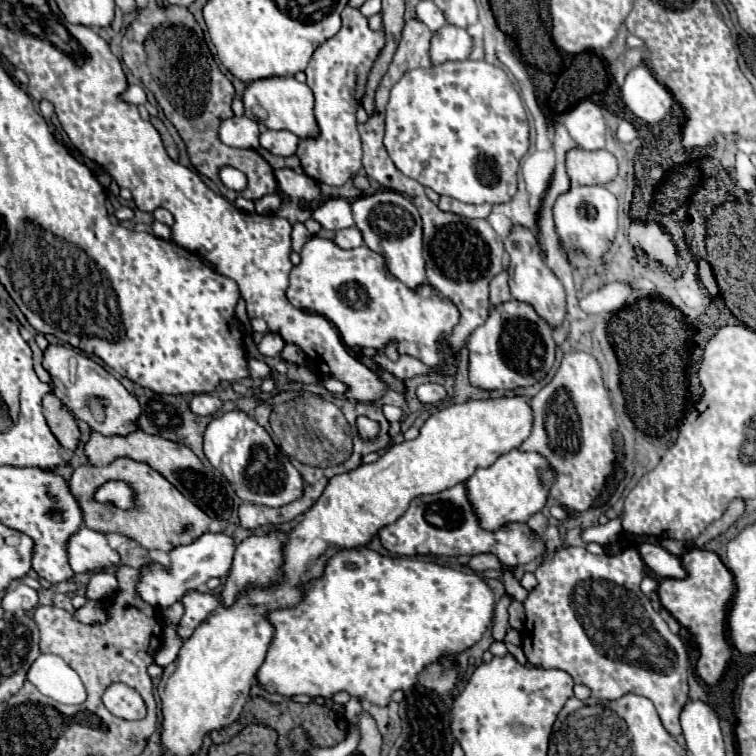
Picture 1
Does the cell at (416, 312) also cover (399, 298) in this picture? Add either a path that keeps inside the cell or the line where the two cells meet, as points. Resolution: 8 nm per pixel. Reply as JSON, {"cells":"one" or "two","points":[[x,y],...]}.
{"cells":"one","points":[[401,313]]}

